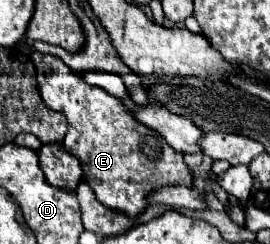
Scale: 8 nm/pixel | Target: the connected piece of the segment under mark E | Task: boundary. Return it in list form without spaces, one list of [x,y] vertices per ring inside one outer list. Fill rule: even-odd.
[[[32,52],[30,58],[36,66],[38,88],[44,104],[52,110],[62,110],[68,118],[64,148],[80,160],[84,182],[90,184],[96,198],[104,206],[136,216],[148,206],[146,196],[154,188],[166,184],[192,186],[192,174],[184,162],[184,156],[168,146],[156,130],[140,124],[122,100],[110,96],[98,86],[86,84],[82,74],[70,70],[52,54]]]

